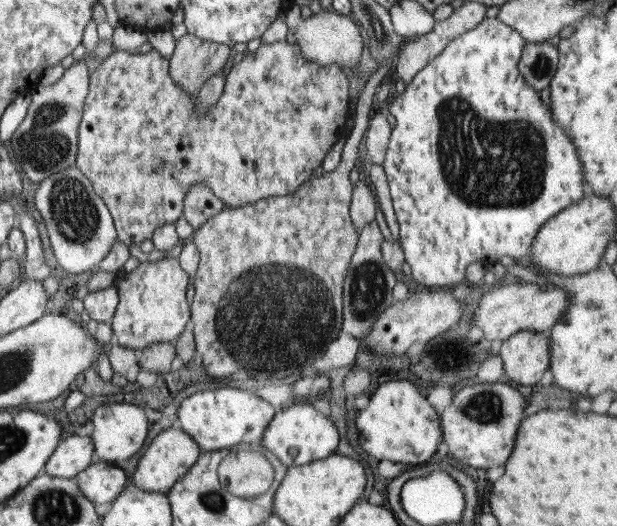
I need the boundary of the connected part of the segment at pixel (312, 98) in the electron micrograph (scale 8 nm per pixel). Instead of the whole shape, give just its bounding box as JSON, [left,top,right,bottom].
[76,42,349,246]

